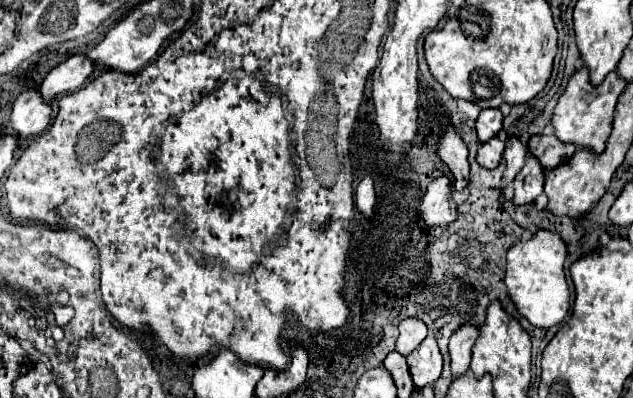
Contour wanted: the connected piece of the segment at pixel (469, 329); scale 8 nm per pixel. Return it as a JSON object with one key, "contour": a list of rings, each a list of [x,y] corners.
{"contour":[[[470,324],[458,328],[452,338],[450,338],[450,368],[452,368],[452,378],[460,378],[462,374],[468,372],[470,366],[470,352],[472,346],[478,338],[478,330]]]}

